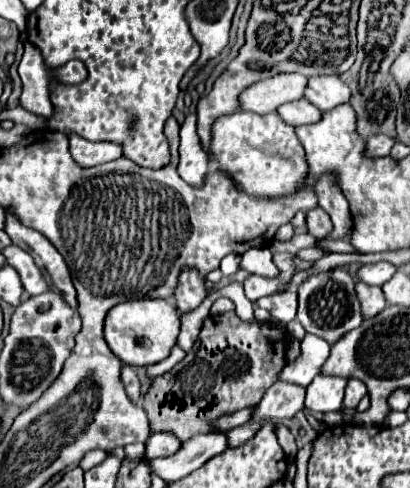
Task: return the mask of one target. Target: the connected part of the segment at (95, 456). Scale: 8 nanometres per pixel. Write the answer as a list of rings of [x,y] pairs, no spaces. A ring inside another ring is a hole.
[[[100,449],[88,451],[88,453],[84,455],[84,459],[80,461],[80,467],[84,467],[84,469],[88,471],[88,469],[92,469],[94,465],[98,465],[98,463],[100,463],[100,461],[102,461],[106,455],[108,455],[108,453],[106,453],[106,451],[100,451]]]

